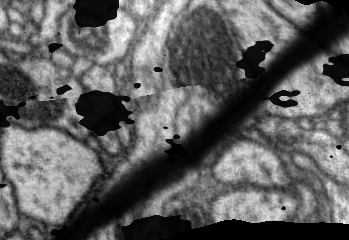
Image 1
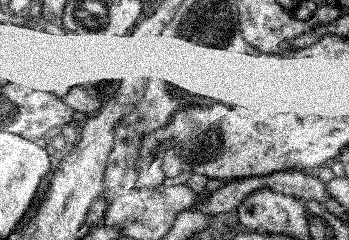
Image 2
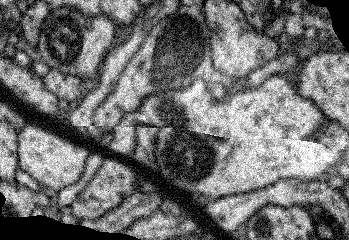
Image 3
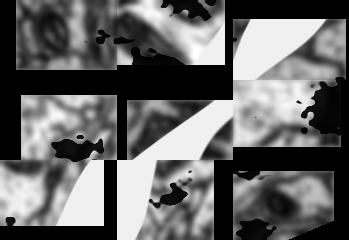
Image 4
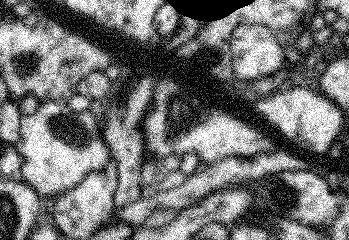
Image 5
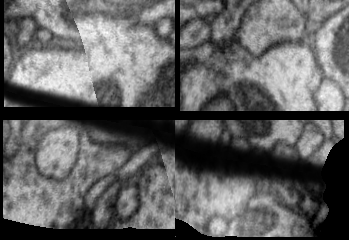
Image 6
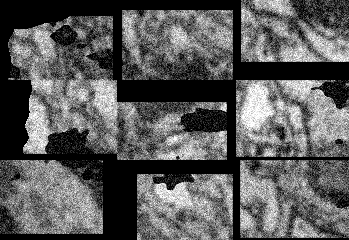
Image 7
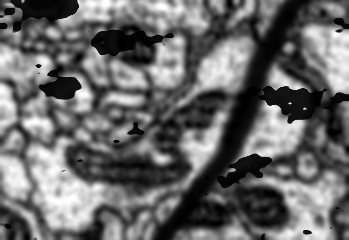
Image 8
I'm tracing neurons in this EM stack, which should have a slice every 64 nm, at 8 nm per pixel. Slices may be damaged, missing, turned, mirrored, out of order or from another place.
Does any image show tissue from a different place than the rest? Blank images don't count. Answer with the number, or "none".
7

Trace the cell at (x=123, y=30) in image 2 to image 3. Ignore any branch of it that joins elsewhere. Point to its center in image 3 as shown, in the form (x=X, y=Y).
(x=96, y=36)

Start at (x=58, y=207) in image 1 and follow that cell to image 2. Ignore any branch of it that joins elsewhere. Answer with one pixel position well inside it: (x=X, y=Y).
(x=4, y=170)

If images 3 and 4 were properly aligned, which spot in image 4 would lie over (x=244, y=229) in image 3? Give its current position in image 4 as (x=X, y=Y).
(x=257, y=208)

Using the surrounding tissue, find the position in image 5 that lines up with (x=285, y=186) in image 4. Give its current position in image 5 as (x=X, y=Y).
(x=286, y=177)

